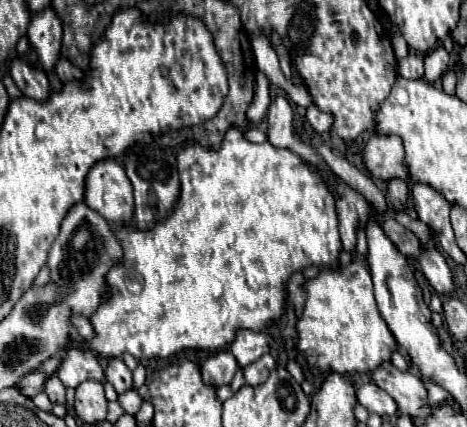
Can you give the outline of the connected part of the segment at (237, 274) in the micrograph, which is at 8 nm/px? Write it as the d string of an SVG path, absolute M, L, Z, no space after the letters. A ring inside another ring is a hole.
M230 128L220 144L220 150L212 150L212 148L204 148L200 144L192 144L186 146L180 154L178 154L178 174L180 174L180 196L172 208L172 212L158 220L150 230L138 230L134 226L122 224L120 228L114 226L112 232L116 234L116 240L120 242L124 256L118 264L114 264L108 274L106 274L106 300L94 310L94 314L90 316L90 324L94 328L94 338L86 340L86 338L78 338L78 336L70 336L66 346L60 348L52 358L44 360L36 370L30 370L28 374L24 374L24 378L20 378L18 382L18 390L28 396L34 398L36 394L44 392L44 384L48 378L56 376L58 366L64 358L64 354L70 348L78 348L78 350L90 350L96 352L100 358L120 358L124 352L132 354L138 362L144 360L152 360L152 358L160 358L166 360L182 350L222 350L228 348L228 344L234 340L234 334L238 330L264 330L272 320L280 318L284 314L284 284L290 278L290 274L304 270L306 266L320 266L320 268L336 268L338 266L338 254L342 250L342 242L338 236L338 218L336 218L336 210L334 210L334 198L328 192L324 180L316 174L316 170L306 164L298 154L284 150L284 148L274 148L270 142L264 144L252 144L250 140L244 138L244 132L240 128ZM130 282L138 282L138 292L134 292L130 288Z

